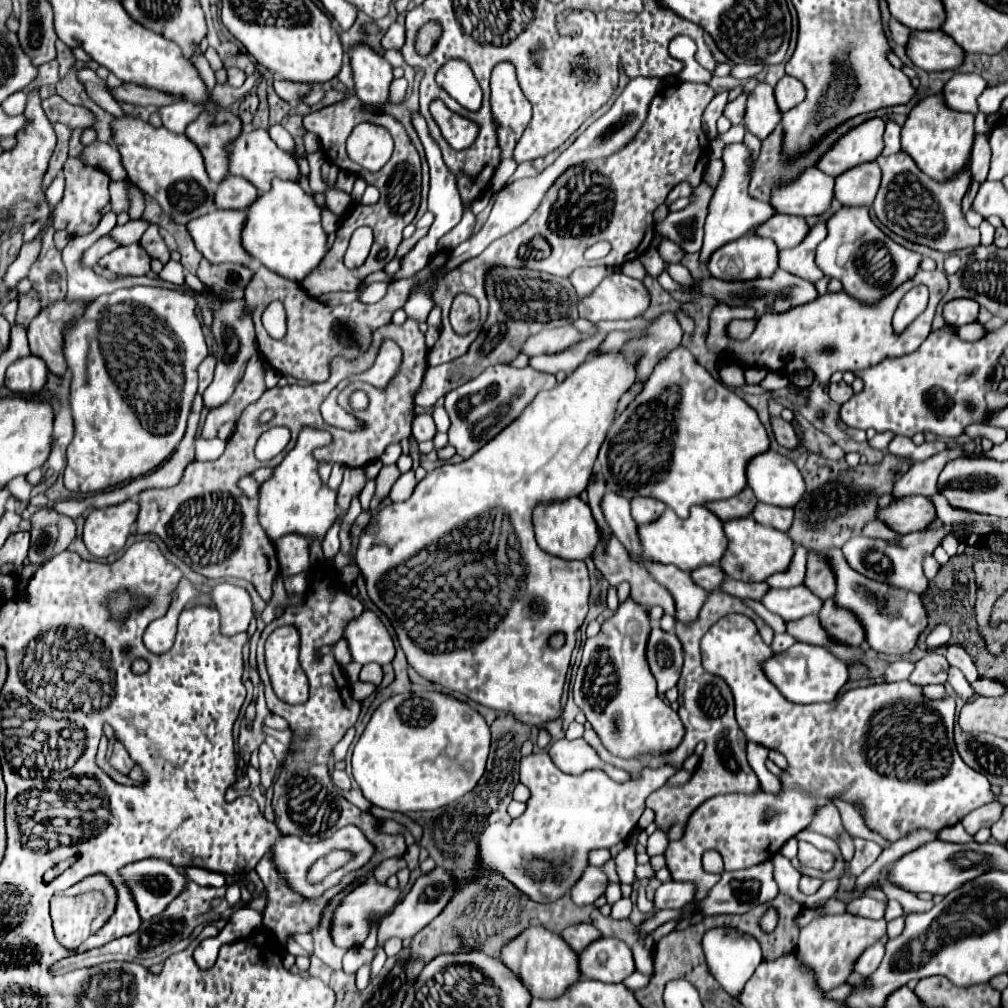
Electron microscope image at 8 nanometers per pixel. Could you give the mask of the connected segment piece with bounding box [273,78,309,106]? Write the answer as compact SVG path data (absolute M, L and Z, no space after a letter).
M275 78L275 92L287 100L291 106L295 106L297 102L301 102L301 98L307 94L309 86L303 86L303 84L295 84L295 82L285 82L281 78Z

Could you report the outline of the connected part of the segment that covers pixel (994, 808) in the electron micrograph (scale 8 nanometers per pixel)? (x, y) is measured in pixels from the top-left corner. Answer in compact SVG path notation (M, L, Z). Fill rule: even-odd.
M993 800L993 802L989 802L989 804L983 804L983 806L979 806L979 808L975 808L973 812L969 812L963 820L961 820L961 824L963 824L963 828L971 834L971 836L975 836L975 832L979 830L979 828L989 828L989 826L993 826L999 818L1001 818L1001 812L1003 812L1003 804L1001 802L997 802L997 800Z

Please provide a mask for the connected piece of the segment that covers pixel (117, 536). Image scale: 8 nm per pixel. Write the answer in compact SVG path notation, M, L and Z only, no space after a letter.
M127 500L117 506L107 506L93 510L83 528L83 542L87 550L95 558L107 558L115 552L119 552L137 520L139 504L133 500Z

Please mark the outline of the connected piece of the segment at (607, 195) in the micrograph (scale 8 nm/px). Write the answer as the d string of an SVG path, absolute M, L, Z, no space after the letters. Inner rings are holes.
M675 82L665 86L665 92L659 92L651 100L645 124L625 148L617 150L607 160L585 160L585 164L567 168L567 172L563 172L557 178L557 184L549 190L551 194L547 194L539 204L539 210L525 224L521 224L521 228L493 240L493 244L489 244L481 256L471 258L449 272L435 290L435 302L443 306L443 316L439 340L429 350L429 366L445 364L453 360L453 356L463 356L467 352L471 338L463 338L461 334L453 332L449 324L451 302L457 294L469 292L469 296L479 300L481 320L485 320L487 298L483 290L483 276L489 266L527 266L531 270L567 278L575 268L589 266L583 252L599 240L607 240L613 246L613 258L605 258L605 266L611 268L637 258L639 250L643 254L653 240L653 212L665 202L671 188L681 180L689 182L691 186L699 186L703 180L703 172L709 162L709 146L705 134L701 134L699 144L701 114L713 96L715 92L707 84ZM537 236L545 238L549 248L539 250L535 244L529 244Z

